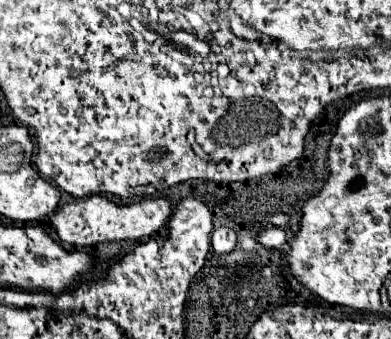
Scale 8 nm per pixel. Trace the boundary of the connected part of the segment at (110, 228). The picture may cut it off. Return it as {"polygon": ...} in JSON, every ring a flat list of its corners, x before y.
{"polygon":[[89,196,59,208,51,216,51,224,57,228,57,234,63,242,75,246,95,246,97,242,107,240,139,240,143,236,149,236,165,226,171,218,171,212,171,200,165,196,124,206,111,202,105,196]]}

